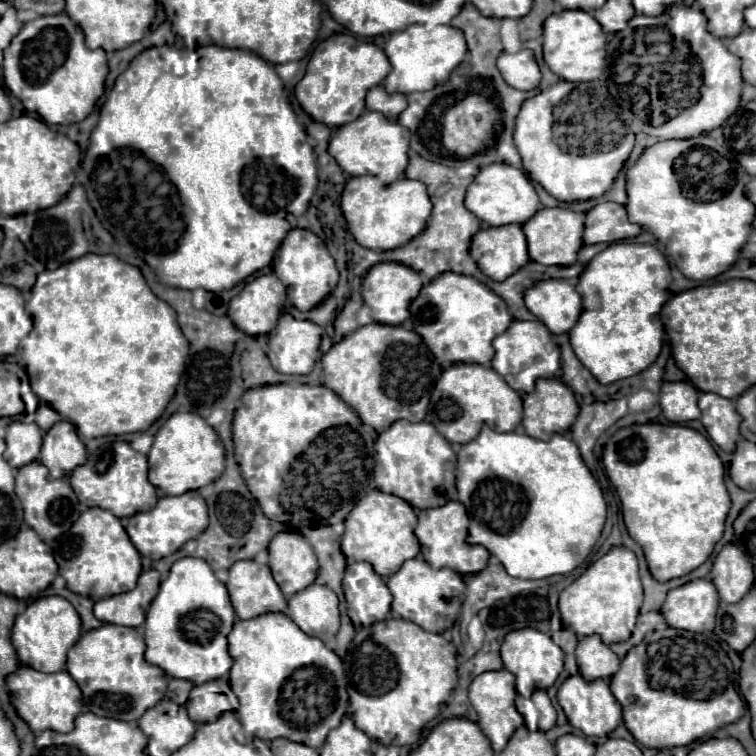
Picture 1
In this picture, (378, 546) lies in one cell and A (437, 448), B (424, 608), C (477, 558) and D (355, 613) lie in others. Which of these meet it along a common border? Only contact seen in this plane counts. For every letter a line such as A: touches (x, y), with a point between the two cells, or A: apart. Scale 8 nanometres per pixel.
A: touches (394, 495)
B: touches (401, 565)
C: touches (417, 538)
D: touches (371, 567)

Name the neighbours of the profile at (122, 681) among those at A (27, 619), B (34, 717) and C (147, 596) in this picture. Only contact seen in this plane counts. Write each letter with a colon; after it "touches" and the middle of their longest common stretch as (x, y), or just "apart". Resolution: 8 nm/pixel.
A: touches (69, 650)
B: touches (77, 685)
C: touches (121, 625)

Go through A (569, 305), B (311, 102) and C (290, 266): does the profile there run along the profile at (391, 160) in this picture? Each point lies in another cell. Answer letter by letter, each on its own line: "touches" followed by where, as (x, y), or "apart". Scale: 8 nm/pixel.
A: apart
B: touches (350, 121)
C: apart

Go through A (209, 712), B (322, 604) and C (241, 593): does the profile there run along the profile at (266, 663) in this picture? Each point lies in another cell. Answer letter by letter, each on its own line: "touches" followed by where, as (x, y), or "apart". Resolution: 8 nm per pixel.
A: touches (233, 693)
B: touches (304, 631)
C: touches (260, 615)

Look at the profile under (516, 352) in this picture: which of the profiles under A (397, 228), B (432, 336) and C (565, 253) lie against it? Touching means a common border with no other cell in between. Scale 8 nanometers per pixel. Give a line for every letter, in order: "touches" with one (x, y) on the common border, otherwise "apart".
A: apart
B: touches (495, 338)
C: apart

